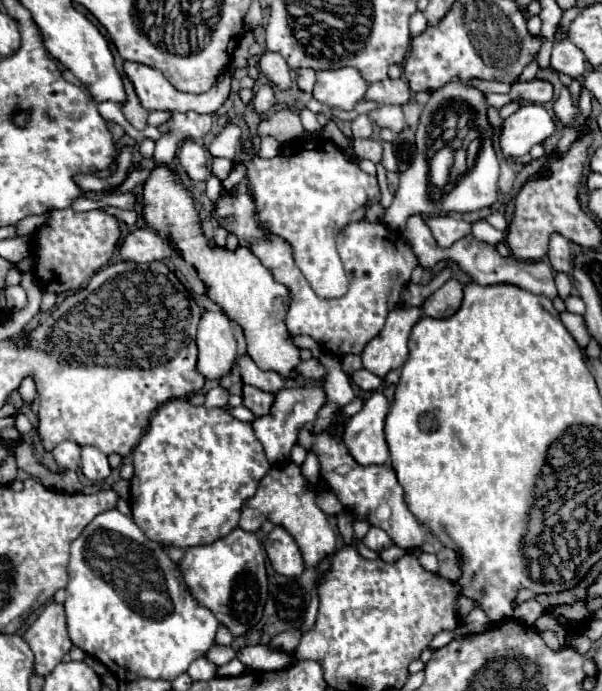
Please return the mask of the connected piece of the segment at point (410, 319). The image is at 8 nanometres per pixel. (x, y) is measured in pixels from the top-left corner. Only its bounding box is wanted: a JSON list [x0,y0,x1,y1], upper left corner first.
[362,308,422,376]

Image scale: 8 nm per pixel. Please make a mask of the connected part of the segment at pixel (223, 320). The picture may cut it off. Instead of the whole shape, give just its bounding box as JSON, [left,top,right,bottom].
[198,312,236,380]

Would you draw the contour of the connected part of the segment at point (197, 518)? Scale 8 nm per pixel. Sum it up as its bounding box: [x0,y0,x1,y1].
[130,400,270,548]

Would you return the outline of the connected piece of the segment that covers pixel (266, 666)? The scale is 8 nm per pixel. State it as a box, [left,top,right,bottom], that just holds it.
[236,646,294,672]

